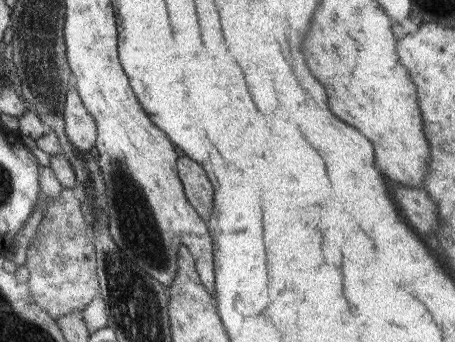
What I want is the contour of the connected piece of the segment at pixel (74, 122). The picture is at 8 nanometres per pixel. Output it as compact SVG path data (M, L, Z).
M73 87L67 89L64 104L62 121L68 143L78 152L89 151L96 139L95 123Z

